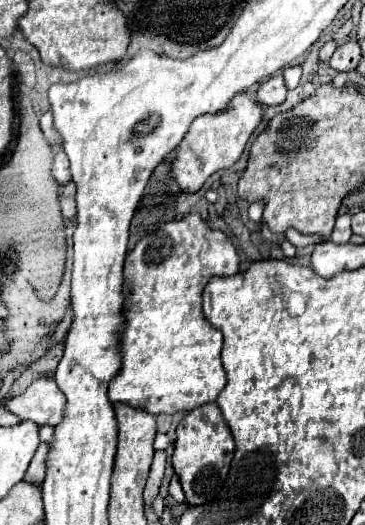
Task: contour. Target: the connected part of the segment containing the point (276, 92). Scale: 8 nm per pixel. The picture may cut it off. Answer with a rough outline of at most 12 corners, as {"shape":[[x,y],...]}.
{"shape":[[283,77],[261,83],[257,103],[263,107],[285,101]]}

